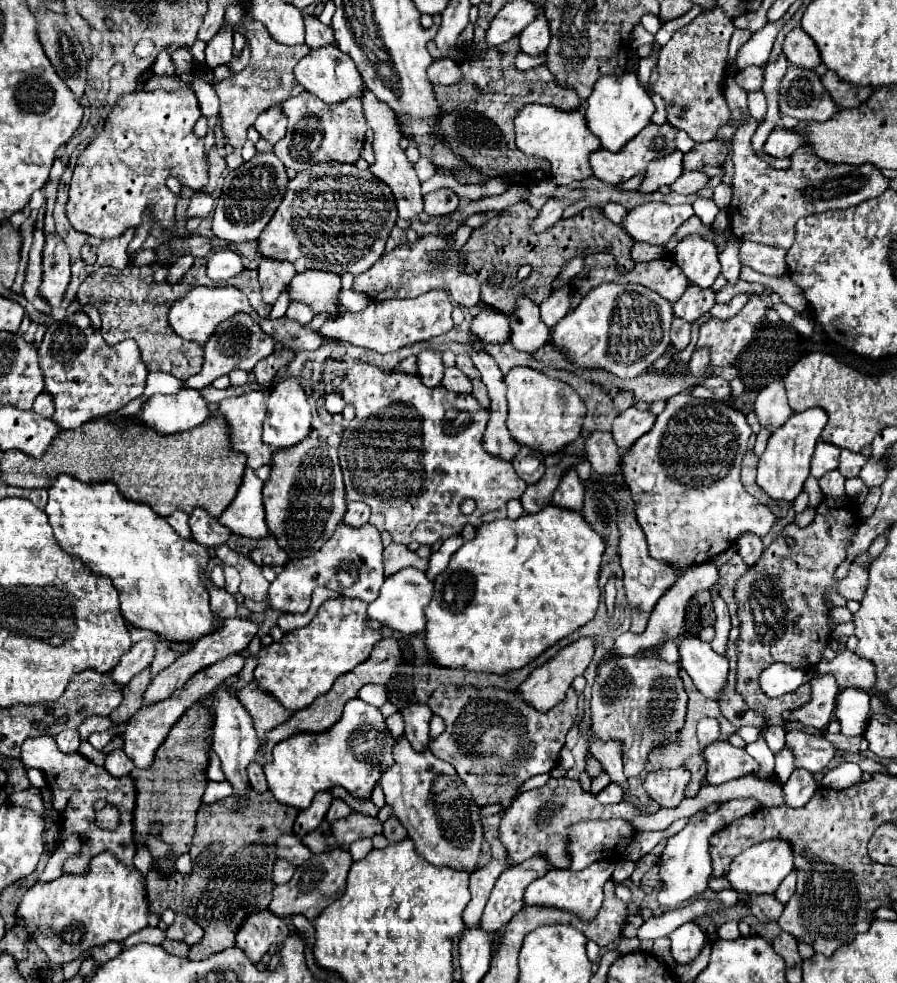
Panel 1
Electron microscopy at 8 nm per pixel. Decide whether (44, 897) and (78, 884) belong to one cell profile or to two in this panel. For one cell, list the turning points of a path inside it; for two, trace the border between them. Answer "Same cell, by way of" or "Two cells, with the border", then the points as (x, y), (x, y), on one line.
Same cell, by way of (62, 901)

